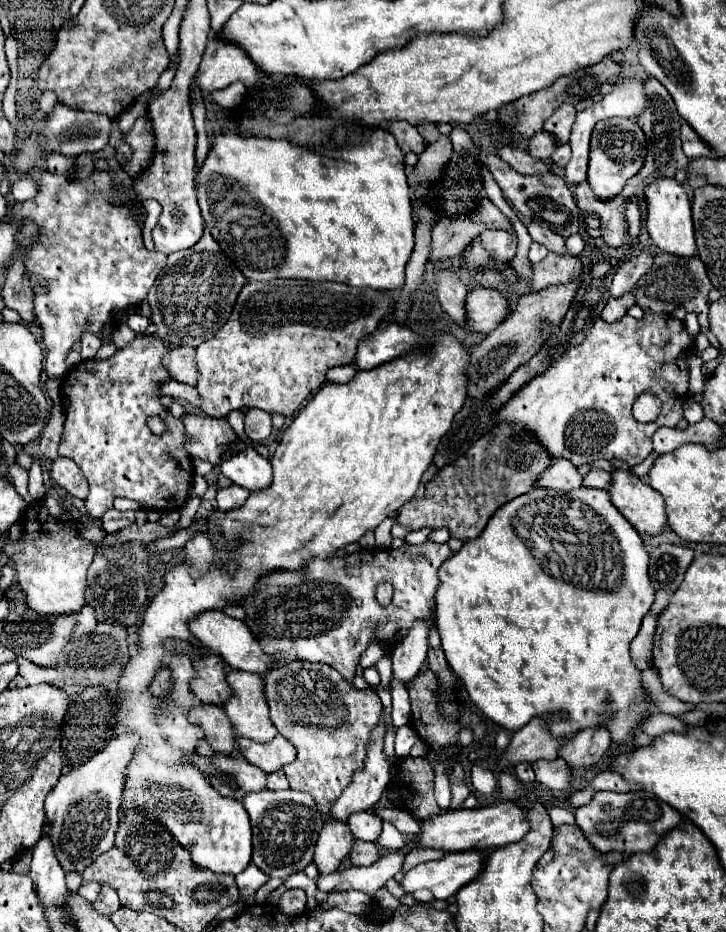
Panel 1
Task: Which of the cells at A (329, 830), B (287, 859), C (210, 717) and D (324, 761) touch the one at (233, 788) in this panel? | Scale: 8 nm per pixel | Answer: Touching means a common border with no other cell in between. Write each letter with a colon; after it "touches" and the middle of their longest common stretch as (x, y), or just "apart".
A: apart
B: touches (252, 791)
C: touches (222, 753)
D: apart

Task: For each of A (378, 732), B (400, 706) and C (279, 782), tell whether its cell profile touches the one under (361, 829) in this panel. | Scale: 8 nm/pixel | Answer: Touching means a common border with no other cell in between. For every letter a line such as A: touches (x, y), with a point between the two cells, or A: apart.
A: touches (359, 811)
B: apart
C: apart

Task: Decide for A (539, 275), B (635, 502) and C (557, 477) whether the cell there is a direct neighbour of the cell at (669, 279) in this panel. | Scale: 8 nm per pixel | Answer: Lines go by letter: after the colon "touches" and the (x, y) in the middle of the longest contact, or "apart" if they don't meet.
A: apart
B: apart
C: apart

